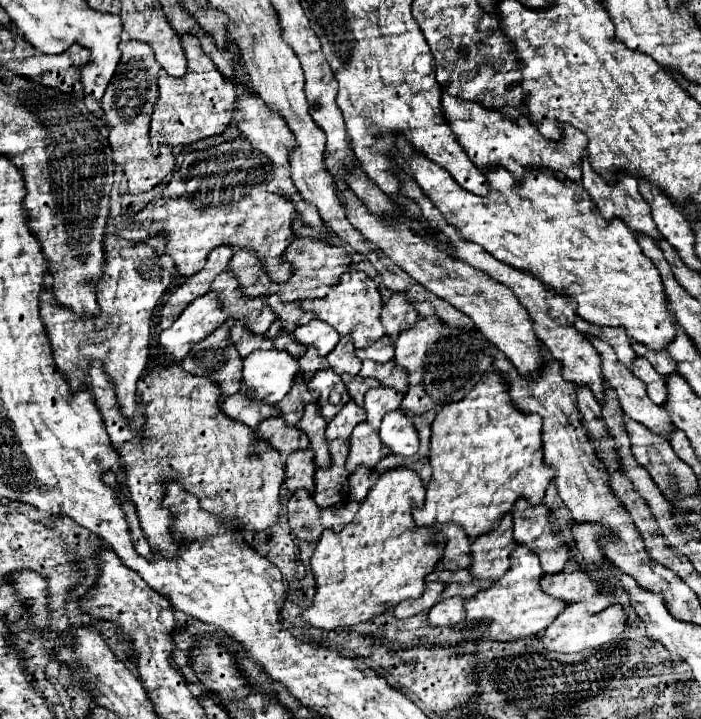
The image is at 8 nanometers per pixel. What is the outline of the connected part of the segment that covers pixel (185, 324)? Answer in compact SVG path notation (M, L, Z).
M204 294L202 298L196 298L194 302L190 302L190 306L186 306L186 310L176 318L176 322L168 328L162 330L160 334L160 346L164 348L166 360L168 362L180 362L192 348L192 344L204 340L208 334L212 334L222 322L226 320L226 314L220 310L220 300L216 298L216 294Z

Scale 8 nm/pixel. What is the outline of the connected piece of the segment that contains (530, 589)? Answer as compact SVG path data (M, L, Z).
M518 546L516 550L520 550L520 558L510 556L512 566L508 568L508 572L490 588L480 590L474 598L466 600L464 604L466 612L480 612L480 620L468 620L468 626L460 628L464 636L474 636L482 632L484 640L498 640L498 642L536 636L566 608L564 600L546 596L540 590L540 578L544 572L540 568L538 556L526 546Z

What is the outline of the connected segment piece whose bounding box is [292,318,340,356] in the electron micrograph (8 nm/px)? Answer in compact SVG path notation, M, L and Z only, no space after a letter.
M316 318L304 326L298 326L298 330L294 330L292 336L304 346L314 346L320 356L326 356L328 352L332 352L340 340L338 332L332 326L316 320Z

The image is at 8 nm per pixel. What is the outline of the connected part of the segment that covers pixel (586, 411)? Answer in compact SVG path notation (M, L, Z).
M576 384L576 396L578 396L576 404L578 404L578 410L582 414L582 426L588 430L590 422L600 416L600 404L596 402L590 386L578 386Z

